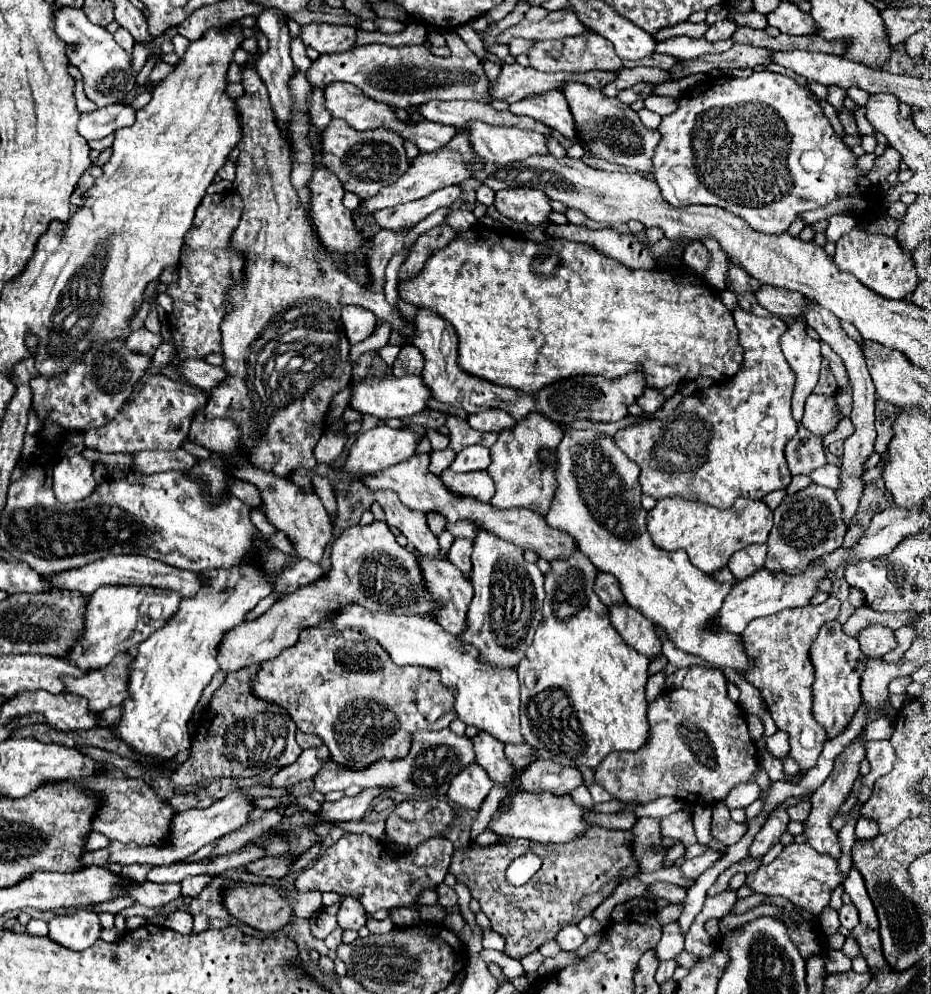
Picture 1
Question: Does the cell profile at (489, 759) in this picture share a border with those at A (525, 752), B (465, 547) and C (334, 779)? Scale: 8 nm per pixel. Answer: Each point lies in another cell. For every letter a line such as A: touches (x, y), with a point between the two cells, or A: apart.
A: touches (508, 758)
B: apart
C: touches (473, 749)

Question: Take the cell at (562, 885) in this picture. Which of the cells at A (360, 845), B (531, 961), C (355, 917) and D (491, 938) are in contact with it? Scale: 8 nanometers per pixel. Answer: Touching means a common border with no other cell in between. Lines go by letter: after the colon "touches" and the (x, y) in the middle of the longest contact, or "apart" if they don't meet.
A: touches (451, 860)
B: touches (528, 953)
C: apart
D: touches (501, 936)

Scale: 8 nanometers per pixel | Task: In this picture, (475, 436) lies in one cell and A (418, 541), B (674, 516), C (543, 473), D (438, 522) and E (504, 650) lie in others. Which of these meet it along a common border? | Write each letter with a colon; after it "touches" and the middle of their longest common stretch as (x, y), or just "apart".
A: apart
B: apart
C: touches (496, 440)
D: apart
E: apart

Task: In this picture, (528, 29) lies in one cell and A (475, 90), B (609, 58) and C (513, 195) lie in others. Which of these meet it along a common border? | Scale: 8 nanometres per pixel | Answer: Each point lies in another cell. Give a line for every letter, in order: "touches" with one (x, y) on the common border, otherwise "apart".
A: apart
B: touches (565, 37)
C: apart

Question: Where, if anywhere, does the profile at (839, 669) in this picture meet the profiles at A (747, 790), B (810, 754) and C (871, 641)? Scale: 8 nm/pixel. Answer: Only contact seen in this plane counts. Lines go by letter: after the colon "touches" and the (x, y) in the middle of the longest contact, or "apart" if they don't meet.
A: apart
B: touches (813, 679)
C: touches (860, 649)

